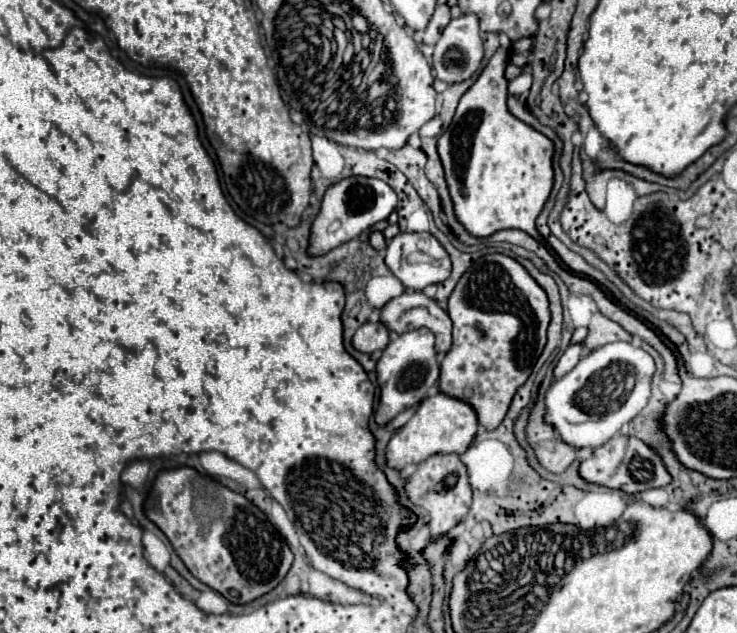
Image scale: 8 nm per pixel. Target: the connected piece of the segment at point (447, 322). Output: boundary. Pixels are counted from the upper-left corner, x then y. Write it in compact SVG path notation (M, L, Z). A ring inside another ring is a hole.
M406 290L402 296L390 300L382 308L382 322L392 332L430 328L436 336L438 352L448 352L452 346L452 320L448 312L424 292Z

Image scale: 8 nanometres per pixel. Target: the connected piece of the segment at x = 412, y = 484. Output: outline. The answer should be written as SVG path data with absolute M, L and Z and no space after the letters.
M446 454L446 456L430 456L428 460L420 462L416 472L408 478L406 492L410 500L430 512L430 530L434 536L448 534L464 516L468 514L468 508L472 504L472 488L468 484L468 468L460 460L458 454Z

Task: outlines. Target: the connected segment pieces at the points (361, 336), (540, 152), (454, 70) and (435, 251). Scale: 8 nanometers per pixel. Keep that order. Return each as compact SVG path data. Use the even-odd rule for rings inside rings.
M366 322L352 338L352 344L356 350L372 354L376 350L384 350L390 342L390 330L382 322Z
M498 48L496 54L490 58L486 68L478 76L478 80L462 96L454 120L448 126L446 134L440 136L438 154L444 164L446 182L450 188L450 196L454 200L456 218L464 224L464 228L470 234L478 238L486 238L504 228L518 228L528 232L536 240L542 240L540 232L536 230L536 218L540 216L554 186L554 168L552 168L554 142L548 136L540 134L538 130L530 128L528 124L522 124L522 120L510 114L506 106L508 80L504 76L508 60L510 60L508 48Z
M462 14L460 18L450 20L450 24L444 28L442 38L438 40L432 54L432 68L434 68L436 78L448 84L462 82L476 72L480 62L482 62L482 38L480 38L480 28L478 28L478 16Z
M422 232L422 234L408 234L404 236L402 240L404 244L400 246L400 270L396 272L396 276L404 282L406 288L412 288L412 290L422 290L424 286L428 284L438 284L442 280L446 280L452 272L452 262L448 258L448 252L442 248L442 244L430 234L430 232ZM412 252L422 252L422 258L424 262L410 262L408 256Z

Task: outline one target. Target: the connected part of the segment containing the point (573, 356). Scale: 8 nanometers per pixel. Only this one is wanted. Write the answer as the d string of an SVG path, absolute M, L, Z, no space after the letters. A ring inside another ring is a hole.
M578 342L578 344L570 344L570 346L568 346L568 350L564 352L564 356L558 360L554 374L556 374L556 376L562 376L562 374L570 372L570 370L572 370L572 368L578 364L582 350L584 350L584 342Z

